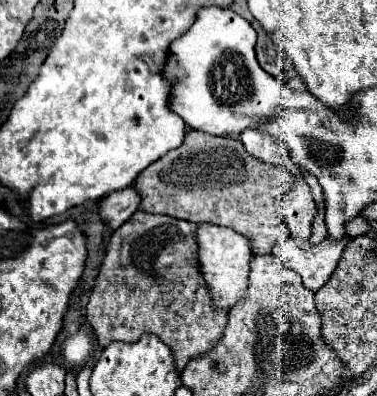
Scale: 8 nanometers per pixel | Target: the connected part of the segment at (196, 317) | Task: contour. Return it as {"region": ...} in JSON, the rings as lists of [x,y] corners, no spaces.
{"region":[[[136,211],[110,239],[86,317],[98,335],[100,347],[110,341],[132,343],[144,331],[158,335],[172,347],[182,371],[192,357],[210,351],[224,335],[228,311],[214,309],[204,279],[198,273],[194,251],[194,223],[168,215]]]}

